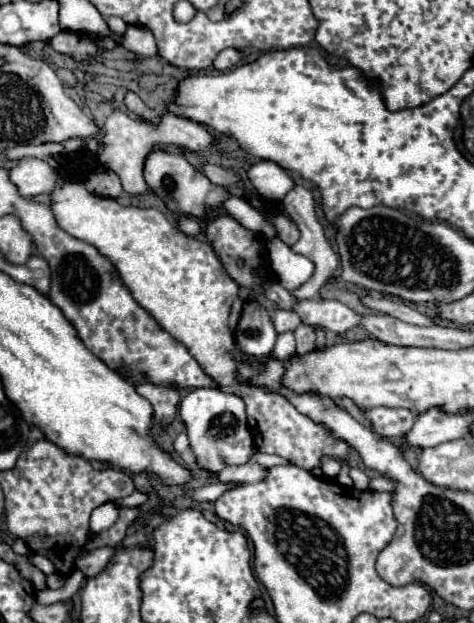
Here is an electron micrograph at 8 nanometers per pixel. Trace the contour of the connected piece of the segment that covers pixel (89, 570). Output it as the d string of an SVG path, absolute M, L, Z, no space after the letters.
M110 547L98 548L87 556L75 559L75 565L83 571L86 577L91 578L105 569L113 555L114 550Z

